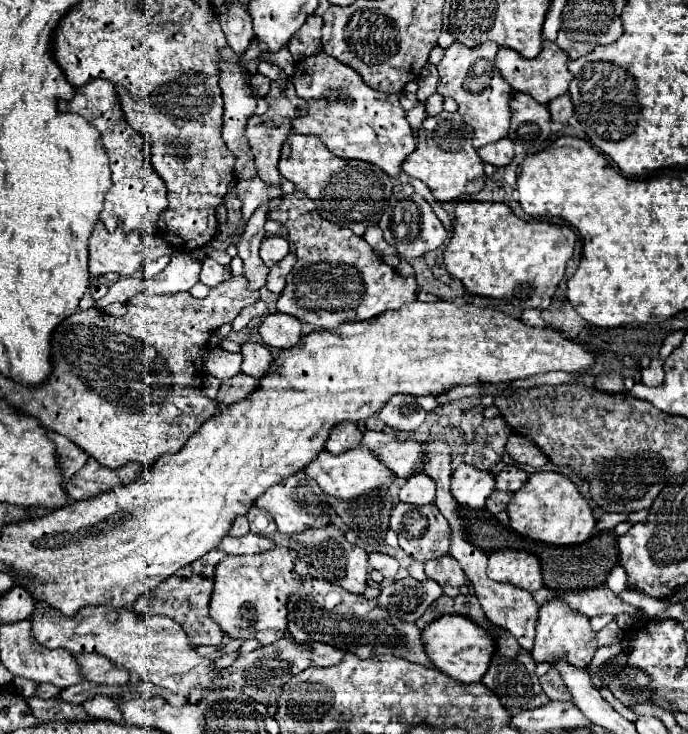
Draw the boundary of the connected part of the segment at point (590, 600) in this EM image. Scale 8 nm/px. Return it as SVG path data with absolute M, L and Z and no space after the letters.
M547 587L539 589L539 591L533 591L531 593L533 599L537 601L537 605L541 607L543 603L547 601L553 601L553 599L561 599L563 603L567 603L575 613L579 615L585 615L585 617L597 617L597 615L603 615L603 613L611 613L611 615L619 615L619 613L627 613L631 617L637 617L639 615L639 609L629 605L629 603L623 603L609 587L595 587L595 589L587 589L587 591L563 591L563 593L557 593L557 591L551 591Z

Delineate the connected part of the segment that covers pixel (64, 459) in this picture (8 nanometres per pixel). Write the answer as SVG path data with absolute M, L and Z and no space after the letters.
M49 433L49 437L55 441L57 445L57 453L59 453L59 467L65 475L65 479L71 479L89 459L89 455L79 449L75 443L71 443L71 439L63 437L63 435L53 435Z

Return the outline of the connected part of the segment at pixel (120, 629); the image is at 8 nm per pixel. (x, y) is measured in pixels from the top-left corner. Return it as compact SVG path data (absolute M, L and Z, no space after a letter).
M37 603L31 621L33 637L43 647L67 649L71 653L99 653L131 675L137 675L143 681L151 681L175 693L189 695L193 685L213 689L217 671L211 669L211 661L197 655L189 645L189 637L181 625L173 623L167 617L141 617L127 609L111 607L85 607L75 617L67 617L47 607L45 603Z

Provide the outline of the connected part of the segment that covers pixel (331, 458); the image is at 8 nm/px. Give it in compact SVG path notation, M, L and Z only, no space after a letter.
M357 447L353 451L345 451L339 455L331 455L329 451L321 451L305 469L305 475L311 477L327 495L337 499L355 499L369 491L379 491L383 485L391 487L395 483L393 473L365 447Z

